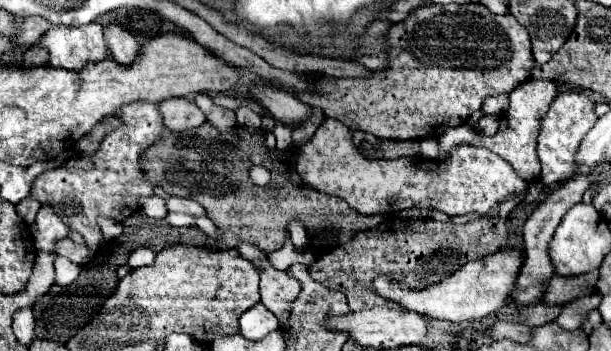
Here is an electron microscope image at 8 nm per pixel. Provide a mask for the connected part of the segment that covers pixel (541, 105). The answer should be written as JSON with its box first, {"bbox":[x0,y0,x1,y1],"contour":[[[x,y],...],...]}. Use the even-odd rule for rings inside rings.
{"bbox":[439,78,557,182],"contour":[[[531,78],[523,84],[519,84],[519,88],[515,88],[509,94],[511,108],[503,114],[503,122],[501,122],[501,128],[497,134],[485,136],[467,124],[457,126],[457,128],[449,128],[447,132],[443,132],[439,136],[439,158],[445,158],[459,144],[483,146],[483,148],[499,154],[503,160],[513,160],[513,170],[525,182],[537,180],[541,174],[541,164],[539,164],[539,158],[535,152],[535,144],[537,144],[537,136],[539,136],[539,124],[541,124],[541,118],[547,114],[547,108],[555,96],[557,96],[557,90],[555,90],[555,84],[551,80],[533,80]],[[507,120],[509,120],[509,124],[507,124]]]}

